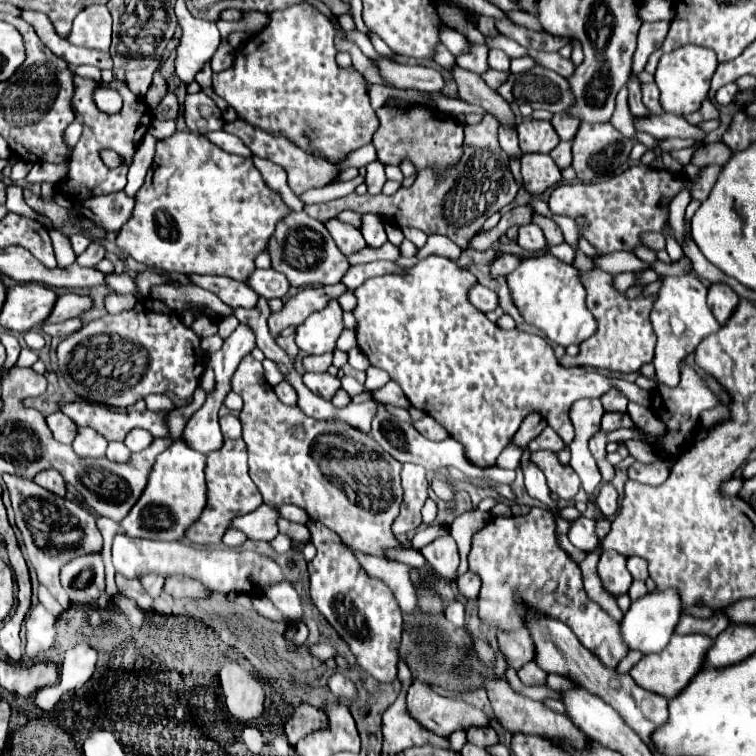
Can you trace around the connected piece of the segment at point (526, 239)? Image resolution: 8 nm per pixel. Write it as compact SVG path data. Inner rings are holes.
M525 225L523 229L519 229L519 245L527 253L535 253L535 251L543 249L547 245L547 241L545 241L545 235L543 235L541 227L537 227L537 225Z

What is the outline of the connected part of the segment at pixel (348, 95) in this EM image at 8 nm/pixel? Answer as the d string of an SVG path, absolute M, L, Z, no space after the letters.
M298 4L273 11L269 25L251 35L249 41L235 51L233 65L227 71L213 75L213 91L237 111L237 117L271 135L283 135L305 151L319 151L315 155L341 163L345 157L371 143L379 125L377 115L369 103L369 87L365 77L355 67L339 67L335 61L335 27L313 6Z

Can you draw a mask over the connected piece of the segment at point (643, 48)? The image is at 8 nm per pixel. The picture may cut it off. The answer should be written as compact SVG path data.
M667 21L643 23L641 25L639 39L637 39L637 51L635 51L635 57L633 57L633 73L639 73L639 71L645 69L649 55L663 45L667 31L669 31Z

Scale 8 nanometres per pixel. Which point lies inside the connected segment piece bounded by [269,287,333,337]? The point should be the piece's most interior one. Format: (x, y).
(297, 308)

